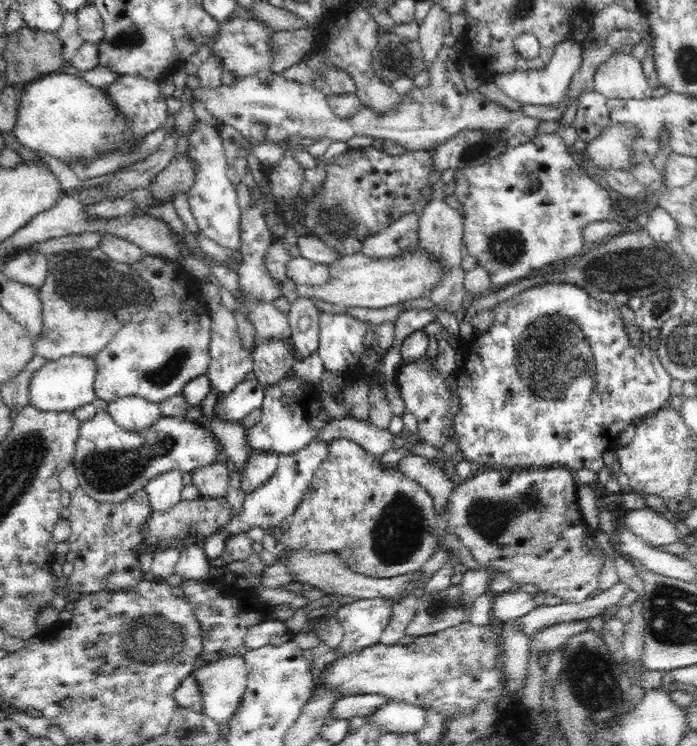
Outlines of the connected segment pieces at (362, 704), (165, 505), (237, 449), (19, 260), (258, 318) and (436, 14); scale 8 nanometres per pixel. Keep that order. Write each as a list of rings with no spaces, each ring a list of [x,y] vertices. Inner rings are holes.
[[[380,694],[346,696],[334,702],[328,717],[334,717],[334,719],[349,719],[352,716],[368,717],[378,708],[382,708],[388,700],[386,696]]]
[[[169,470],[151,478],[145,486],[153,514],[163,514],[181,501],[184,472]]]
[[[215,413],[211,418],[210,427],[223,446],[225,456],[238,468],[238,474],[242,474],[250,456],[248,443],[246,443],[248,442],[248,439],[246,439],[247,428],[244,423],[226,421]]]
[[[39,252],[20,254],[10,259],[2,267],[2,272],[9,280],[30,285],[39,292],[39,288],[46,280],[48,256]]]
[[[248,301],[245,307],[249,310],[249,318],[260,340],[278,338],[292,343],[291,326],[287,314],[276,308],[274,303]]]
[[[435,4],[419,24],[419,41],[422,45],[422,56],[426,61],[426,70],[435,61],[439,48],[444,44],[444,36],[450,34],[450,16],[440,4]]]

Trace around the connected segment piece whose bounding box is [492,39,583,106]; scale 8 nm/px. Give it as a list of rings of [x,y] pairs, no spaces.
[[[568,39],[557,44],[552,58],[548,60],[544,68],[500,73],[492,81],[504,94],[516,101],[543,104],[544,106],[558,106],[568,96],[568,86],[570,86],[574,74],[578,72],[582,59],[583,46],[572,39]]]

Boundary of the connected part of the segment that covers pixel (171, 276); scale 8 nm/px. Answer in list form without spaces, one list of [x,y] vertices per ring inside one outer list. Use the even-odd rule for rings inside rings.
[[[146,255],[144,260],[140,260],[140,262],[132,264],[131,268],[134,269],[134,271],[138,273],[138,276],[142,277],[142,280],[145,281],[149,287],[149,296],[153,296],[153,300],[151,304],[144,307],[144,310],[138,306],[138,310],[140,310],[140,312],[132,313],[127,324],[122,328],[119,328],[118,332],[114,335],[114,338],[99,352],[98,355],[95,356],[96,382],[94,382],[94,392],[96,393],[96,397],[105,400],[105,402],[112,402],[112,400],[126,398],[127,396],[138,396],[140,398],[149,400],[149,402],[160,405],[162,402],[164,402],[164,400],[168,400],[168,398],[171,396],[182,395],[183,388],[192,379],[195,379],[197,376],[207,374],[207,370],[211,361],[211,356],[209,355],[209,344],[211,340],[211,318],[208,314],[206,305],[202,304],[202,301],[200,301],[200,285],[198,285],[200,281],[192,274],[186,272],[178,261],[161,257],[159,255]],[[160,313],[168,314],[168,322],[166,322],[166,324],[158,323],[157,319],[152,320],[154,316],[158,318]]]

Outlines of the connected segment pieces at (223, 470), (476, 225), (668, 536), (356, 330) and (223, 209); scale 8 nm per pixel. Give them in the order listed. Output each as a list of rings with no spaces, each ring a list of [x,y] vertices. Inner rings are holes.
[[[217,460],[192,473],[192,483],[204,497],[220,498],[228,492],[230,470],[226,461]]]
[[[563,130],[552,132],[552,134],[538,134],[534,136],[532,140],[522,144],[522,146],[514,147],[508,146],[498,157],[491,157],[484,164],[471,167],[469,163],[465,163],[464,167],[457,170],[454,173],[453,182],[456,183],[455,195],[462,208],[464,209],[464,234],[463,234],[463,250],[465,254],[472,255],[478,260],[478,265],[483,266],[488,270],[488,275],[491,277],[491,290],[503,289],[507,285],[512,285],[515,281],[518,281],[526,276],[529,276],[536,270],[546,270],[546,266],[554,268],[554,264],[560,264],[560,262],[568,262],[568,260],[574,260],[578,258],[579,254],[586,252],[592,248],[593,244],[586,242],[582,238],[582,229],[585,228],[590,222],[600,222],[602,220],[608,221],[614,216],[615,212],[612,209],[612,200],[606,190],[605,184],[602,181],[596,181],[588,175],[582,173],[582,169],[578,167],[577,158],[575,155],[570,154],[567,150],[567,146],[562,138]],[[527,173],[532,173],[540,181],[540,188],[530,189],[522,186],[522,176]]]
[[[652,509],[627,511],[622,516],[627,529],[652,546],[666,546],[680,542],[680,532],[673,521]]]
[[[322,312],[317,352],[326,370],[356,370],[364,354],[366,322],[346,314]]]
[[[196,121],[189,135],[188,154],[197,162],[194,185],[188,190],[187,198],[192,215],[200,232],[230,250],[240,250],[241,210],[235,186],[228,177],[228,162],[222,138],[216,128],[202,121]]]

